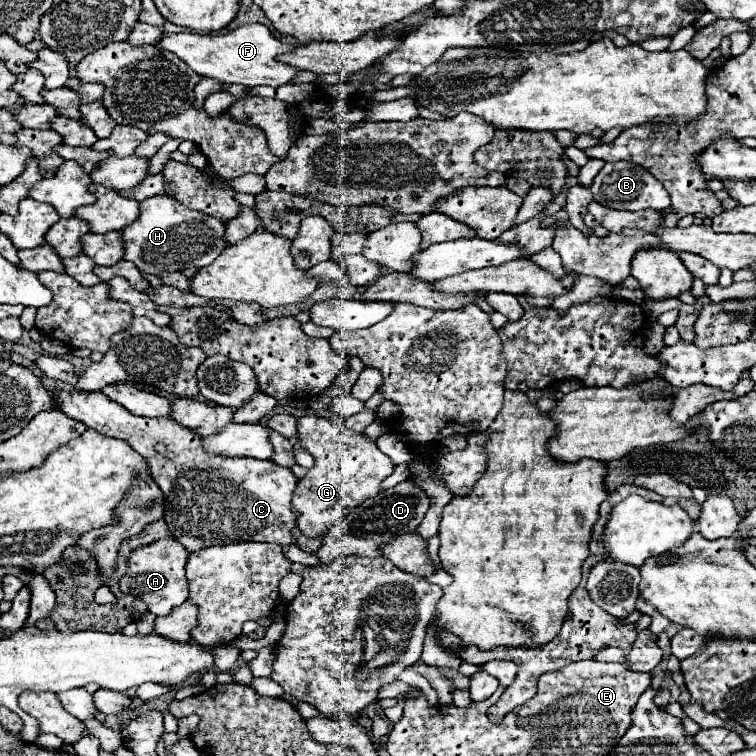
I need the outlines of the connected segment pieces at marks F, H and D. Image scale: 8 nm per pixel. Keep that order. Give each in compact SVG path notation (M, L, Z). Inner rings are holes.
M246 24L226 34L198 34L198 32L166 34L158 46L174 52L200 76L214 78L226 84L242 84L248 88L254 86L278 88L290 84L298 76L298 70L294 70L294 66L286 66L284 62L276 60L280 52L294 50L296 44L282 42L264 24Z
M166 194L146 198L140 202L140 208L138 220L122 230L122 240L126 248L124 258L134 262L142 274L160 276L162 272L176 272L188 266L204 268L230 246L224 240L226 224L222 220L180 206L180 202L174 202Z
M406 480L396 484L390 490L384 490L382 494L362 502L362 506L358 506L358 510L352 510L346 518L338 520L328 534L324 536L324 544L318 550L318 558L320 564L328 564L334 558L340 556L368 556L368 558L380 558L382 556L382 546L390 540L394 540L400 534L406 532L416 532L416 528L420 526L424 514L430 508L430 496L418 488L414 482Z

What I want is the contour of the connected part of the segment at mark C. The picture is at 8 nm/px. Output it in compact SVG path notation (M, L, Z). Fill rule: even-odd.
M62 390L56 408L104 436L130 442L130 446L148 460L154 480L166 496L164 520L174 538L188 552L244 540L276 542L280 546L296 542L292 530L298 524L298 516L292 510L292 498L300 480L290 468L282 468L272 460L222 458L220 454L210 454L202 450L202 436L194 434L194 430L186 430L168 418L134 416L116 402L110 402L102 392ZM158 442L168 446L166 456L154 452Z

